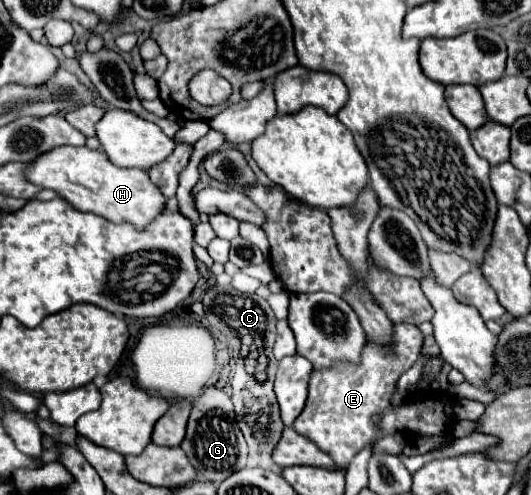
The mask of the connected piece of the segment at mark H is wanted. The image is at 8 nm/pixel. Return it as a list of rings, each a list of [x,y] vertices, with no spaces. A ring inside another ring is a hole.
[[[66,145],[52,149],[32,163],[28,177],[34,185],[56,191],[80,211],[98,213],[114,223],[126,221],[136,229],[146,229],[146,225],[150,225],[150,221],[154,221],[166,209],[166,197],[150,181],[150,175],[144,169],[114,167],[106,153],[92,151],[88,147]]]

